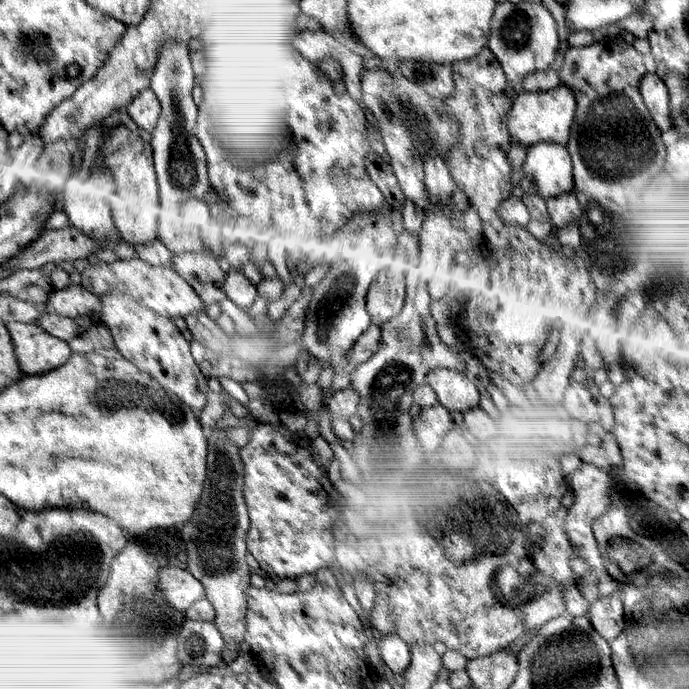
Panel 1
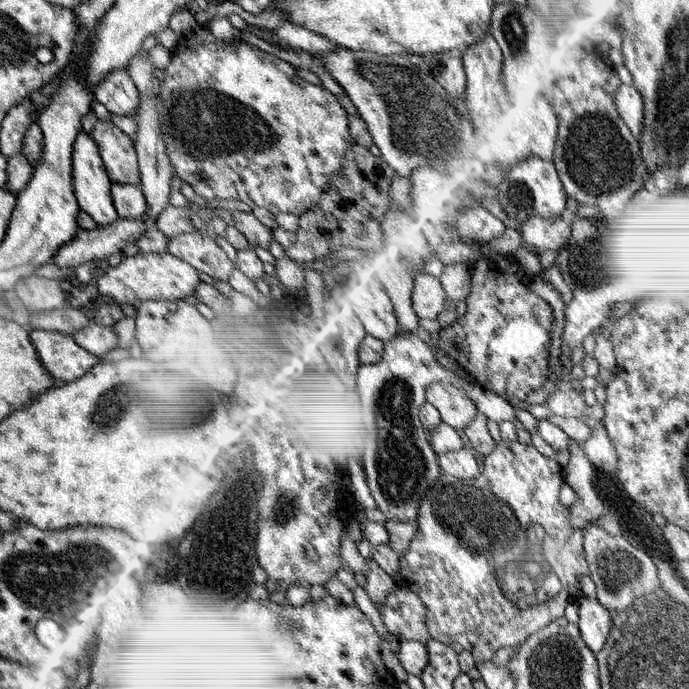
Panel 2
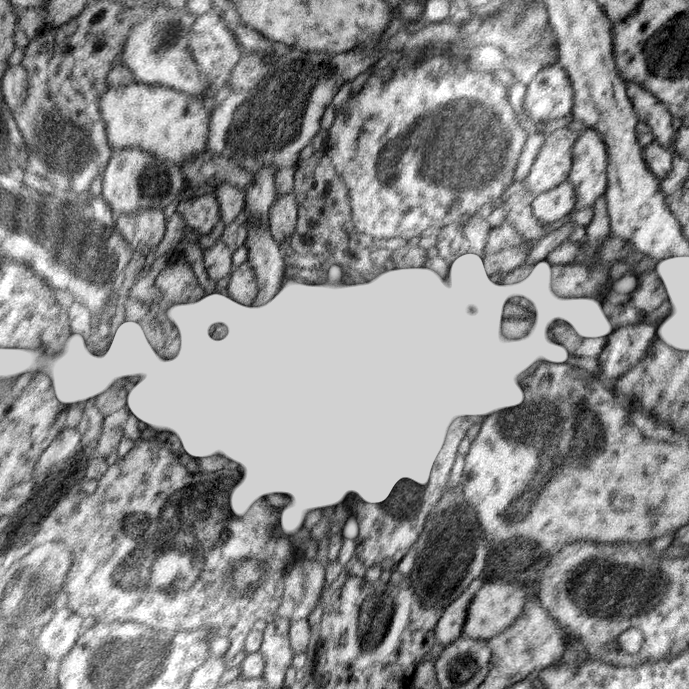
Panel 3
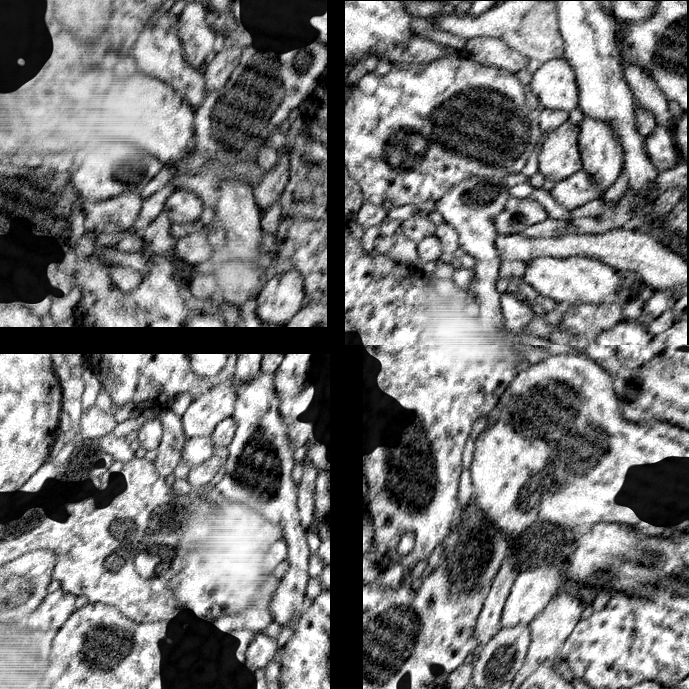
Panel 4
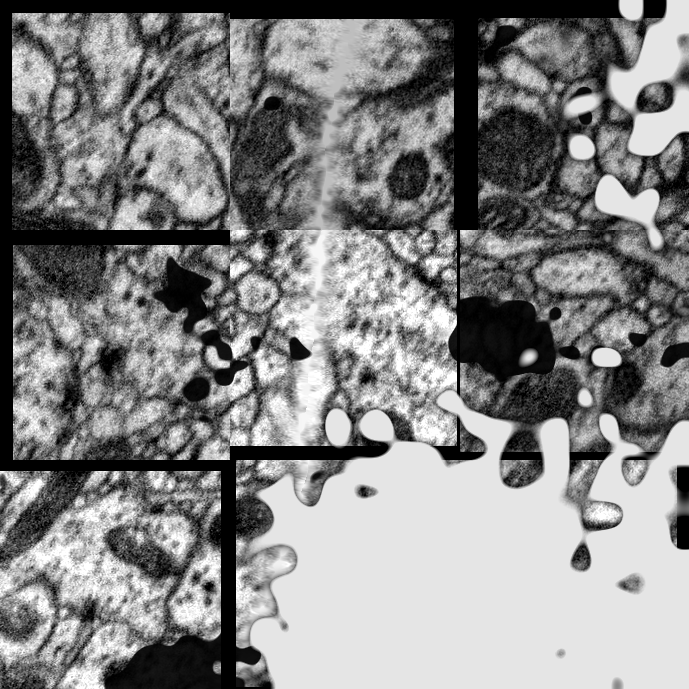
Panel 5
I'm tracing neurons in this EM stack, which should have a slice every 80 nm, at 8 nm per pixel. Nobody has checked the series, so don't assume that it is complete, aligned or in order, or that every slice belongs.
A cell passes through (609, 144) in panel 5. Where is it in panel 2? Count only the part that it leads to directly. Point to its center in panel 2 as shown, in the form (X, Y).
(91, 187)

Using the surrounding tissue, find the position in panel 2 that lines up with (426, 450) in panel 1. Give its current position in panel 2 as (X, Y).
(430, 462)

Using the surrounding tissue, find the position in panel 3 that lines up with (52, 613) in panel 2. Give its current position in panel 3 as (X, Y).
(631, 620)

